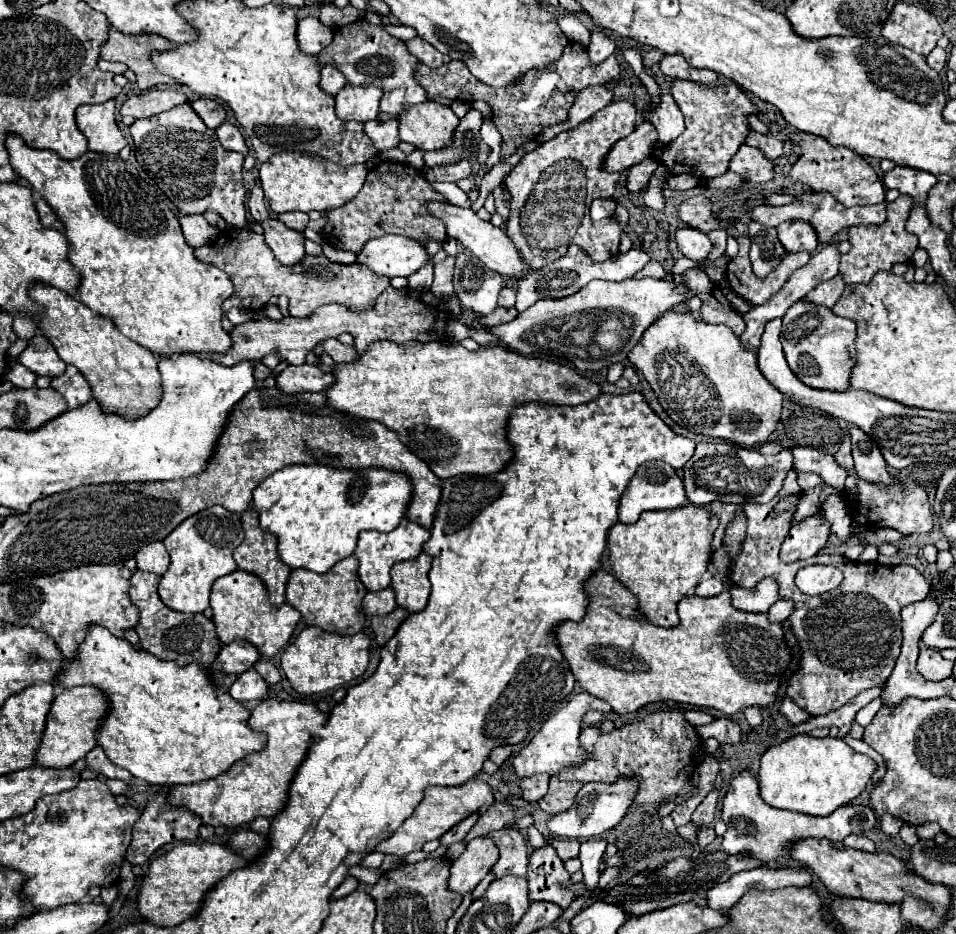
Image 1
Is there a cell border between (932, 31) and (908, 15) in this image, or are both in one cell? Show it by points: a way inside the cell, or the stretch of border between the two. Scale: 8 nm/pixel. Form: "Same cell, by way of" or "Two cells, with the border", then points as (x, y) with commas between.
Same cell, by way of (921, 20)

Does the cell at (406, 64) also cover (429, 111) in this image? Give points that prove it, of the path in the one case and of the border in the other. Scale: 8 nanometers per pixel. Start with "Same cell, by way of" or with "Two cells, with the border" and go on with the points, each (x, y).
Two cells, with the border (397, 119), (408, 108), (429, 102), (429, 99)

